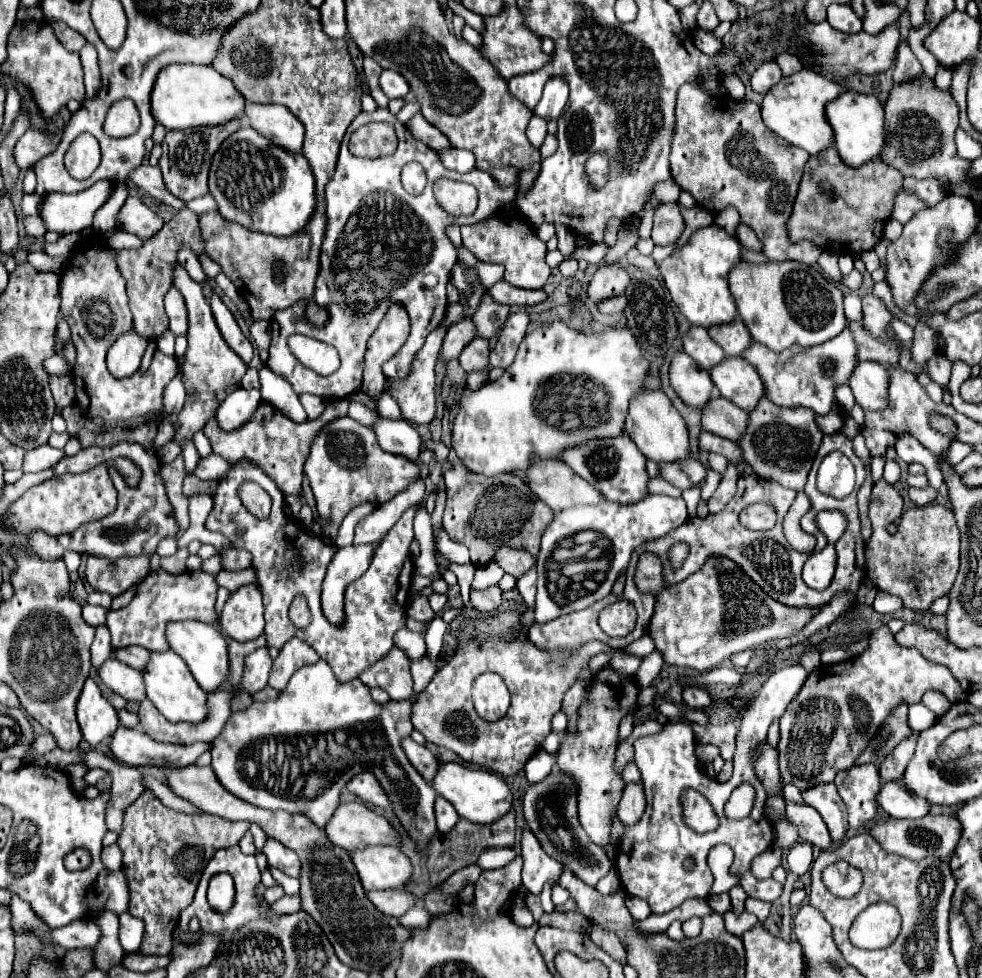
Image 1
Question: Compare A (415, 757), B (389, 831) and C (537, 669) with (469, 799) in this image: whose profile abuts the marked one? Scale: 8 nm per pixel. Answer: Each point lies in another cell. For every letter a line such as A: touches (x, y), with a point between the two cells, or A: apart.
A: touches (436, 772)
B: apart
C: touches (488, 769)

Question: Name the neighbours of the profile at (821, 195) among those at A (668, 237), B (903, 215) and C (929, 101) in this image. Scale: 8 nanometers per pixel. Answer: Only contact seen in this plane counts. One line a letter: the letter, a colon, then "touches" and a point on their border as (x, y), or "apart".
A: apart
B: touches (893, 201)
C: touches (892, 167)

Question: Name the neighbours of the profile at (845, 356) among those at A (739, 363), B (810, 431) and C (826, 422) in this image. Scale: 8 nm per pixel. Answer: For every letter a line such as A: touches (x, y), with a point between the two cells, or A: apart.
A: touches (758, 374)
B: touches (791, 407)
C: touches (827, 412)

